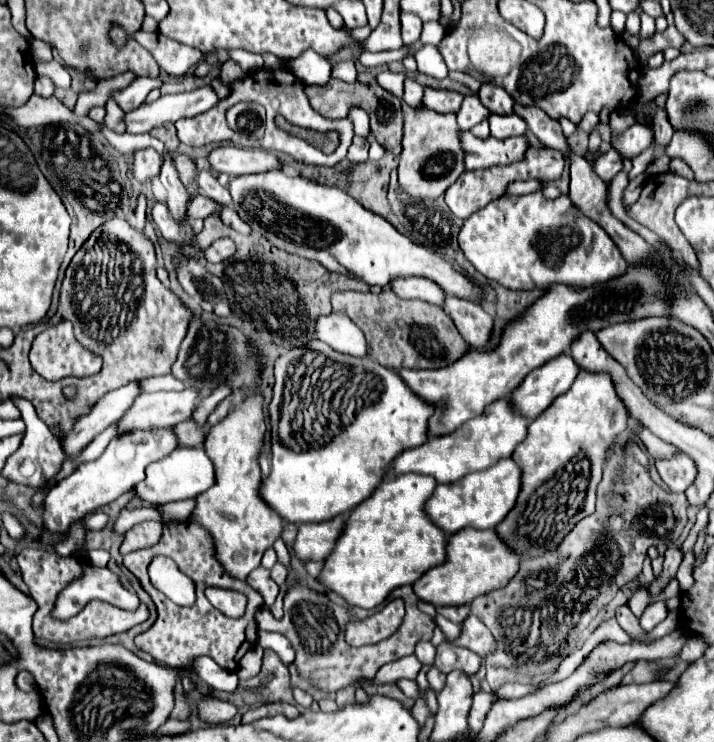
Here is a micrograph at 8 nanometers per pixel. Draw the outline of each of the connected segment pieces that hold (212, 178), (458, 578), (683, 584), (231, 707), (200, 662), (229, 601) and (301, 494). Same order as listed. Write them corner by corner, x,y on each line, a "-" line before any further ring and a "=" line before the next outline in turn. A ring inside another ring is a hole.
202,170
198,174
198,184
202,188
202,194
208,196
208,198
212,198
212,200
216,200
218,204
228,206
232,202
230,200
230,192
224,186
220,186
220,182
216,180
216,174
212,174
208,170
=
464,528
448,538
446,562
430,568
416,584
414,592
420,600
426,600
434,606
462,606
470,604
476,596
484,596
504,584
520,570
520,556
508,552
496,530
476,530
=
693,549
684,555
683,561
681,562
678,571
676,573
676,578
679,581
680,592
687,591
690,586
694,583
692,572
694,569
695,555
=
198,700
198,718
206,724
230,722
238,712
238,706
228,700
=
200,656
196,658
196,676
204,680
210,688
220,690
220,692
234,692
238,686
238,676
235,672
222,670
212,658
=
208,587
205,595
214,608
230,618
240,618
245,613
247,598
236,590
=
310,340
306,346
302,348
294,348
288,350
284,356
276,358
274,364
274,374
276,374
276,384
274,384
274,398
270,404
270,422
272,422
272,472
270,476
262,482
260,486
260,494
262,498
282,516
282,520
286,522
294,522
294,524
302,524
302,522
324,522
330,520
338,514
348,514
350,510
354,510
360,502
364,502
374,490
376,486
384,480
384,470
392,464
392,460
404,452
406,448
414,448
426,442
428,438
428,420
434,414
434,406
428,404
424,398
416,396
406,384
404,380
398,376
398,372
380,366
378,362
370,360
370,358
352,358
352,356
344,356
336,350
332,350
328,344
318,342
318,340

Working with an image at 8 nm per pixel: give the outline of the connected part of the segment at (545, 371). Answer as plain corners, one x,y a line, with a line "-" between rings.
568,354
548,360
544,366
532,370
512,394
514,408
530,420
538,418
560,394
572,386
578,372
580,366

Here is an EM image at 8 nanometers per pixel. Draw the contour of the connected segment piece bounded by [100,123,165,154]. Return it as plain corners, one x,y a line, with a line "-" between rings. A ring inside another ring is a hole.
104,123
101,124
100,132
105,138
114,146
114,148
122,153
135,153
137,150
146,149
151,147
159,154
164,151
164,144
151,136
149,133
143,134
116,134
114,131
109,130

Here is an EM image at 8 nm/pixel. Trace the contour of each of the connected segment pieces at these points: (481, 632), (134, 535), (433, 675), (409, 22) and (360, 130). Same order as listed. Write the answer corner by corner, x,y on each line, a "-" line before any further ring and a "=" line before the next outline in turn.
472,614
464,620
460,636
452,644
468,648
468,650
476,652
482,658
492,654
492,650
496,648
496,642
492,640
492,634
488,632
488,628
476,616
472,616
=
142,522
126,532
126,538
120,546
120,552
128,554
128,552
140,550
140,548
150,548
160,540
160,536
162,536
160,522
=
432,668
432,670
428,672
428,680
430,680
430,686
432,686
432,690
434,690
434,692
440,692
440,690
444,688
446,674
440,672
440,670
436,670
436,668
=
400,14
400,24
402,24
402,40
404,44
414,44
420,38
422,32
422,20
416,14
=
350,110
350,114
348,114
350,118
352,118
352,122
354,122
354,132
358,134
358,136
362,136
362,138
368,138
370,136
370,126
368,126
368,116
366,116
366,112
364,110

